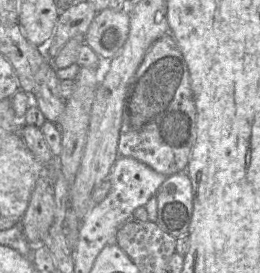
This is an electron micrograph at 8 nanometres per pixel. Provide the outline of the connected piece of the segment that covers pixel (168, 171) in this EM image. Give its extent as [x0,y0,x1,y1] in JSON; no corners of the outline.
[118,32,196,176]

